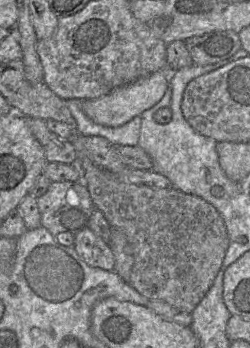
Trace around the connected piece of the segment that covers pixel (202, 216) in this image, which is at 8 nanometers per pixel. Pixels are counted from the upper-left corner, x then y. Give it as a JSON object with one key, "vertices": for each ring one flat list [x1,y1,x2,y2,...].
{"vertices":[[78,153,75,163,71,165,74,165,79,169,81,173,81,181,84,182,89,191,94,204,94,210,97,209,101,211,110,224,111,228,121,230,127,238,128,244,131,247,131,254,134,258,129,284,137,292,149,300,163,301,179,310,192,313,211,288,218,272,222,267,223,260,229,246,228,232,222,215,213,205,201,199,200,197,186,194,174,187,159,189,125,182,116,175,109,173,108,171,93,163,85,153]]}

